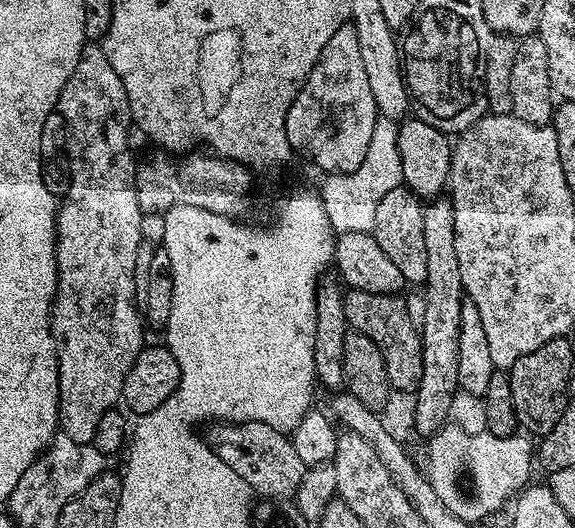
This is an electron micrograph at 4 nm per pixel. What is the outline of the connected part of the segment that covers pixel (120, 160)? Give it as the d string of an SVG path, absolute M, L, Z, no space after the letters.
M90 43L82 51L80 63L76 63L76 71L66 81L65 87L58 100L57 112L62 113L66 120L66 141L70 144L70 186L66 189L66 202L63 200L58 206L58 290L54 296L54 306L50 309L50 329L54 332L54 346L58 352L58 428L61 433L68 435L81 445L93 442L96 427L100 424L100 415L119 404L124 379L136 363L136 355L144 348L142 329L144 330L144 317L140 312L140 281L138 285L138 248L144 245L142 240L142 218L144 216L138 198L138 183L136 180L136 160L130 154L130 141L126 138L126 128L131 128L132 118L128 107L128 95L124 91L124 83L120 83L120 75L112 71L112 63L104 55L101 44Z

